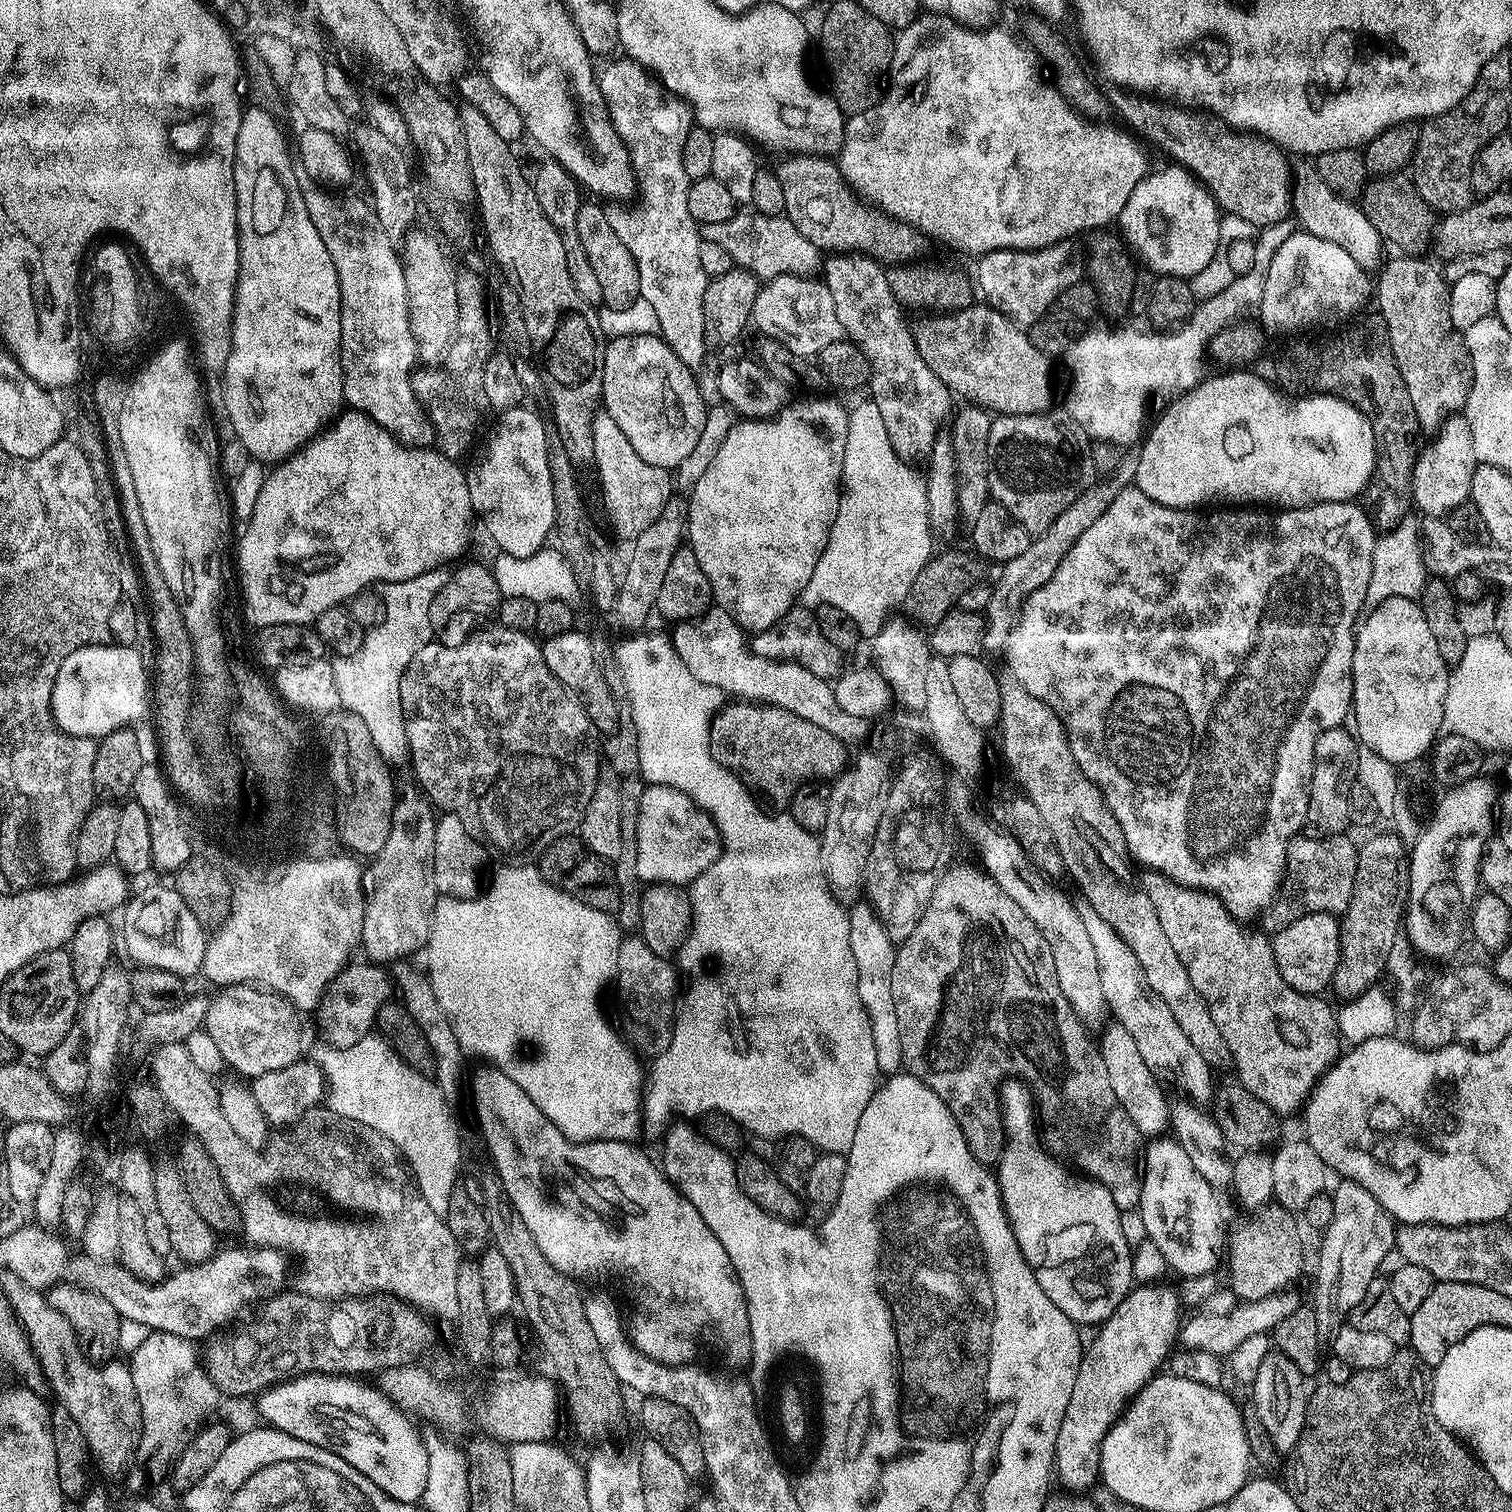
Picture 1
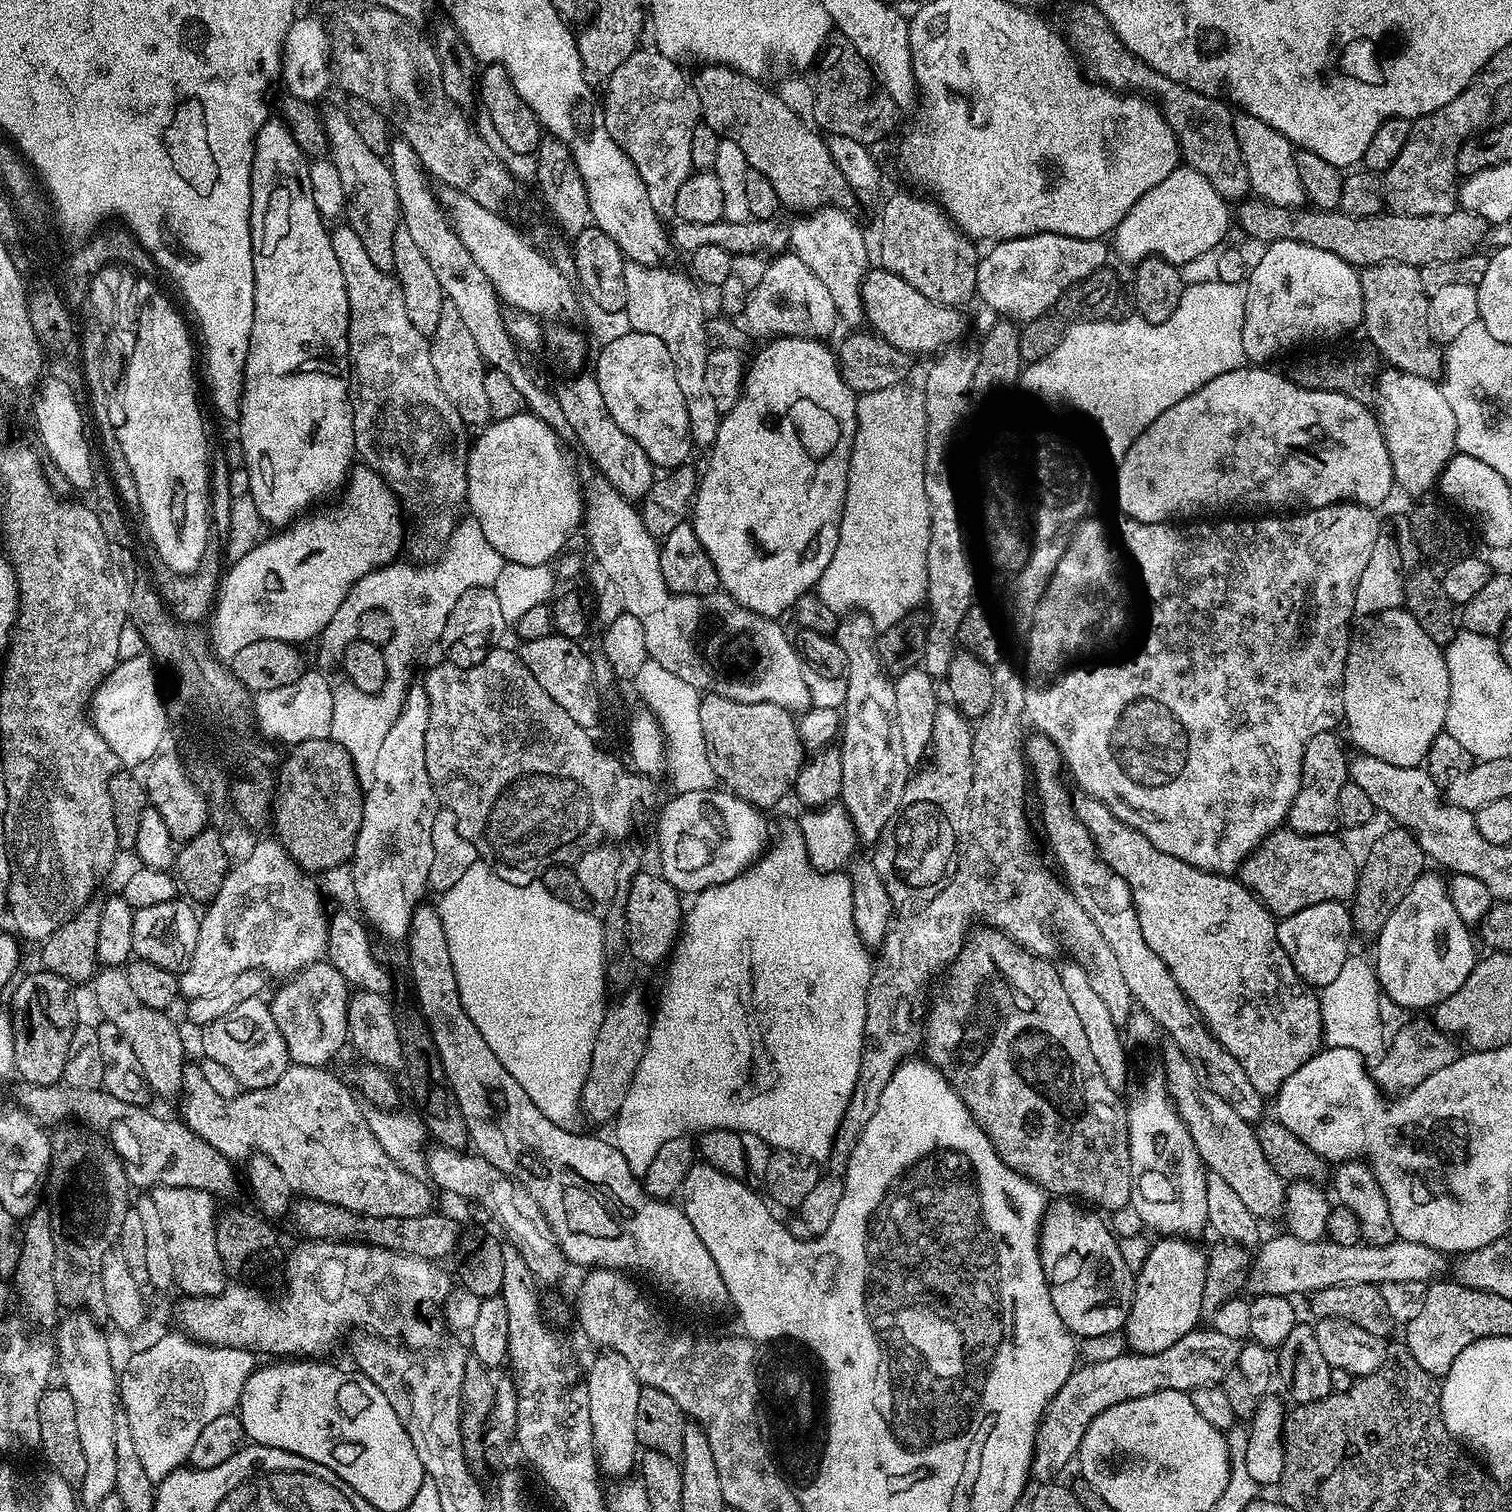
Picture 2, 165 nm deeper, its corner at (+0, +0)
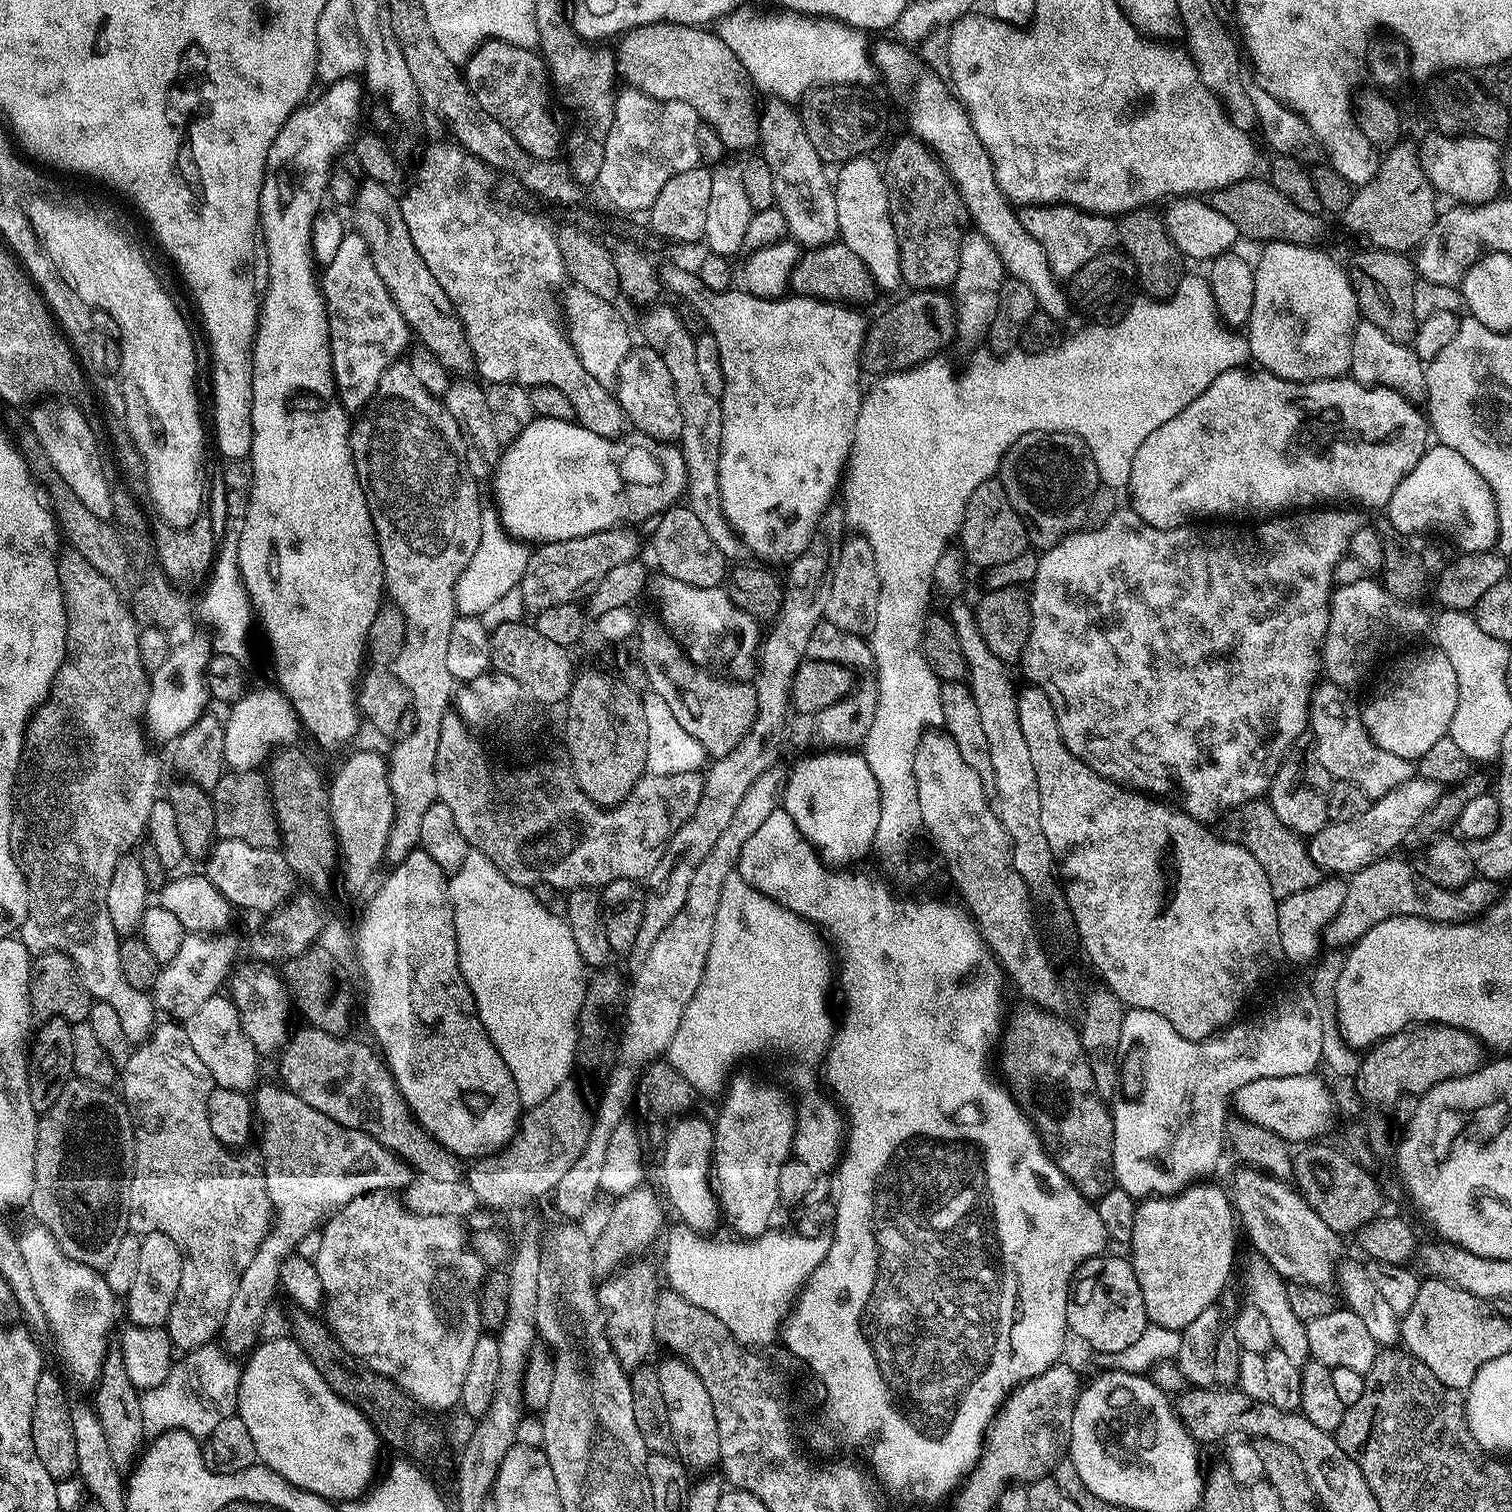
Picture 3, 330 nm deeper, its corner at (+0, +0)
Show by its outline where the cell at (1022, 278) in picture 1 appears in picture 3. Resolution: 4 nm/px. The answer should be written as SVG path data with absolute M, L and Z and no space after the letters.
M1049 204L1047 206L1024 206L1018 215L1022 226L1042 246L1048 255L1050 270L1057 280L1071 280L1090 258L1101 256L1103 252L1111 252L1120 243L1118 223L1111 216L1097 216L1095 212L1083 212L1081 208L1072 208L1068 204Z

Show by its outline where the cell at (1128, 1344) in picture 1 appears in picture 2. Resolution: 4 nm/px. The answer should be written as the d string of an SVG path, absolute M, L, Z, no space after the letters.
M1160 1238L1151 1245L1149 1256L1140 1272L1135 1273L1132 1290L1132 1305L1122 1329L1122 1336L1128 1339L1133 1353L1145 1356L1158 1354L1168 1346L1173 1346L1186 1334L1197 1331L1200 1311L1206 1308L1204 1302L1204 1287L1208 1273L1209 1257L1204 1256L1202 1249L1188 1238Z

